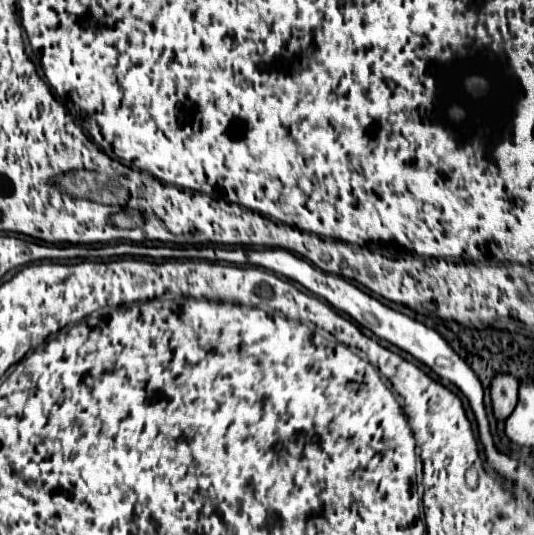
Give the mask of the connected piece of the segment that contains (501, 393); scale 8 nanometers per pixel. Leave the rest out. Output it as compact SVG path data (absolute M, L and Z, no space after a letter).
M508 375L496 377L492 381L490 393L492 393L494 417L506 421L518 403L518 381L516 381L516 377L508 377Z

